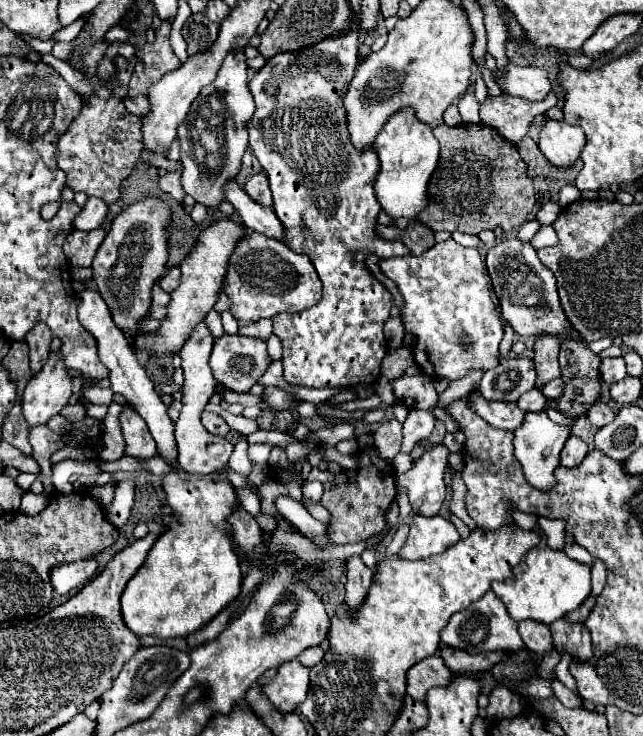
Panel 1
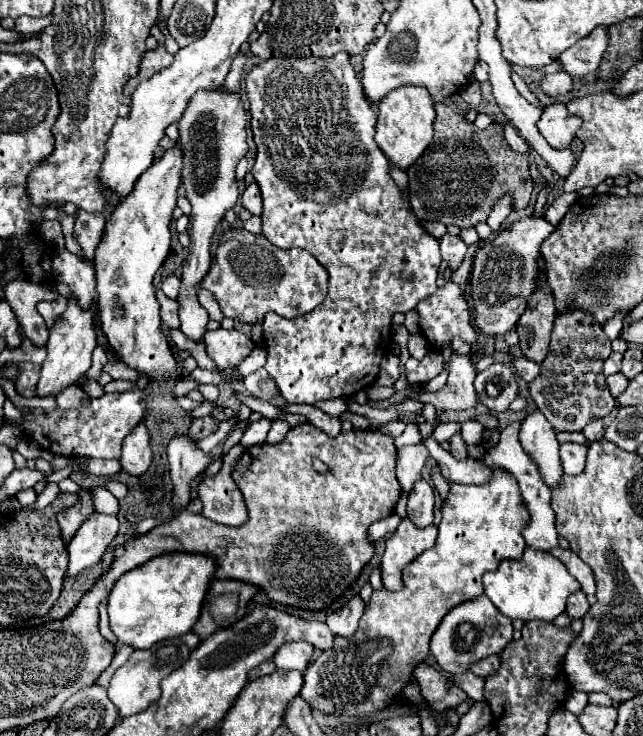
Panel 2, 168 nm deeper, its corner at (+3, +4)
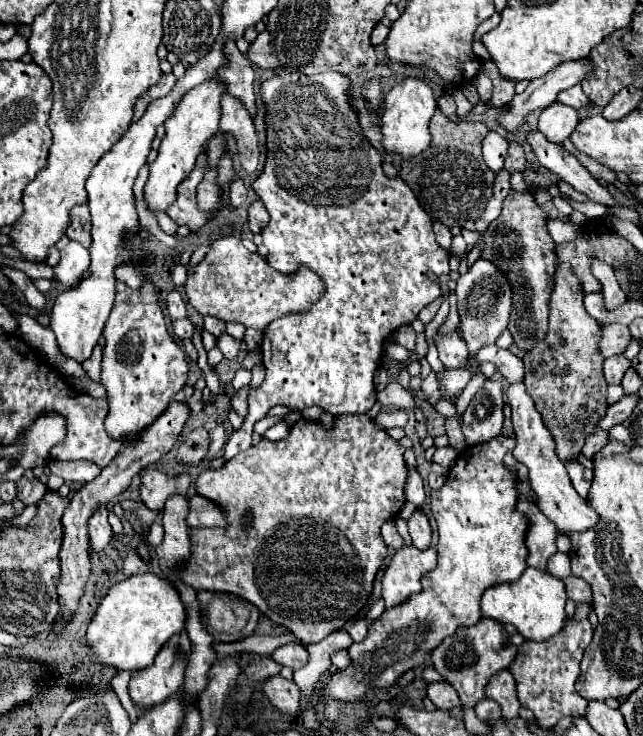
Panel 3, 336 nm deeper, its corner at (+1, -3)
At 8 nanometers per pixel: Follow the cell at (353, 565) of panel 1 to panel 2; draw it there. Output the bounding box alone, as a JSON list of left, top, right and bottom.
[326,594,364,636]

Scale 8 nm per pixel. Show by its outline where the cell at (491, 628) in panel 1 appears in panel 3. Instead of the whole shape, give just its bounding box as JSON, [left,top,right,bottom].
[432,619,516,707]

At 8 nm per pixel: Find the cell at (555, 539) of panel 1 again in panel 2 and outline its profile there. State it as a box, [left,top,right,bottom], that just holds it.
[484,422,558,550]

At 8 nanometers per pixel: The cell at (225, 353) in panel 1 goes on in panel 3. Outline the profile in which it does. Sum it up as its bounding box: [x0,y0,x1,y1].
[218,333,242,359]

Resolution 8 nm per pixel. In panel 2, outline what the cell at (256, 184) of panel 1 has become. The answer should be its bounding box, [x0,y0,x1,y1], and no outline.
[242,182,262,214]

